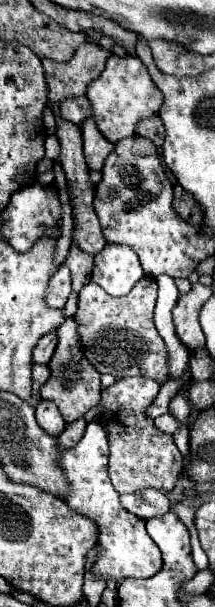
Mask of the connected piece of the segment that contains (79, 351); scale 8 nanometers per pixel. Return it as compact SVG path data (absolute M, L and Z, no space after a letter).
M73 316L67 318L57 328L59 344L57 344L57 350L55 350L51 362L47 364L51 370L51 376L41 388L41 398L55 402L67 424L83 418L101 400L101 374L95 372L93 364L85 358L77 330L79 330L79 326L77 326L77 320Z

